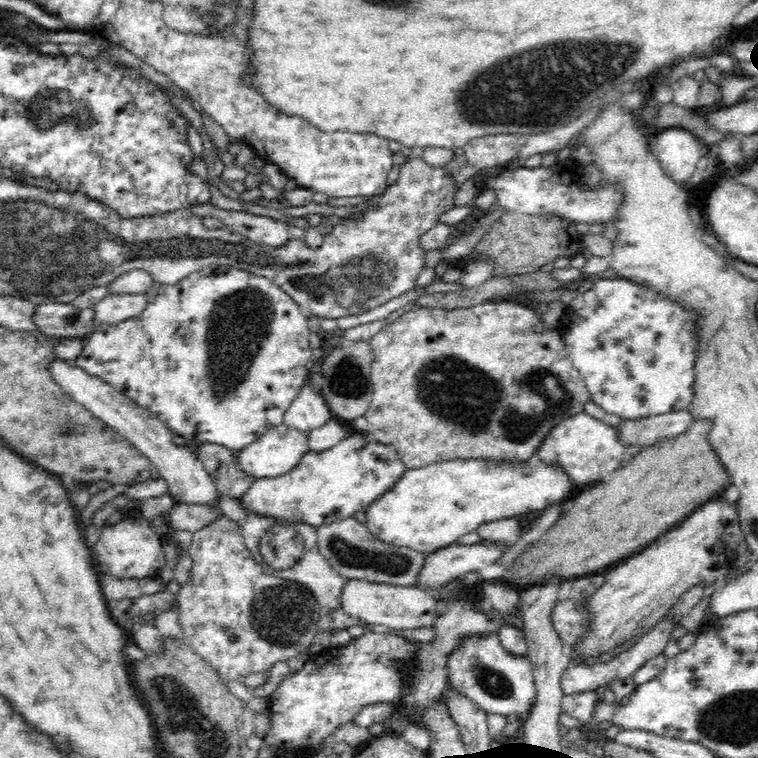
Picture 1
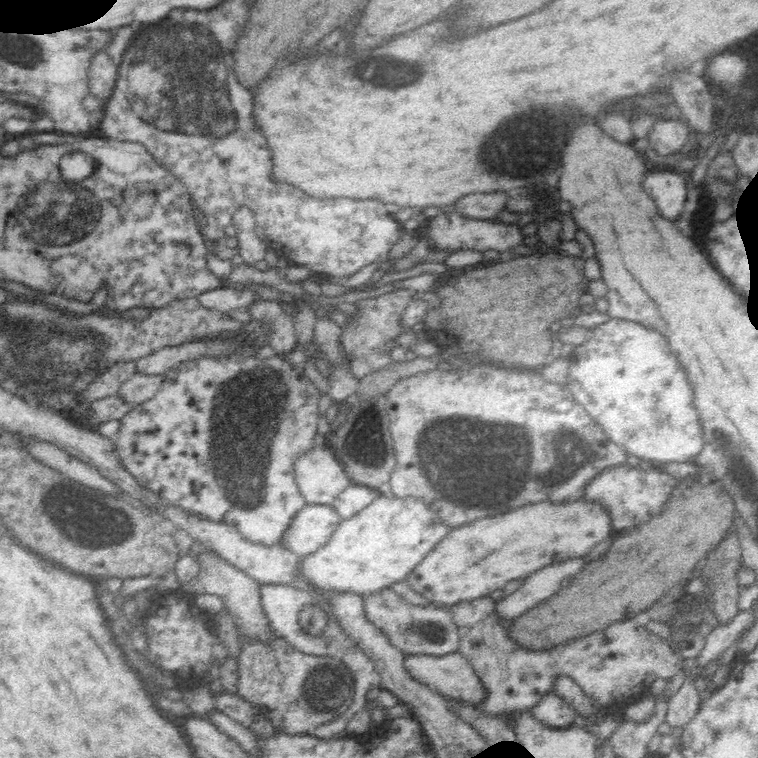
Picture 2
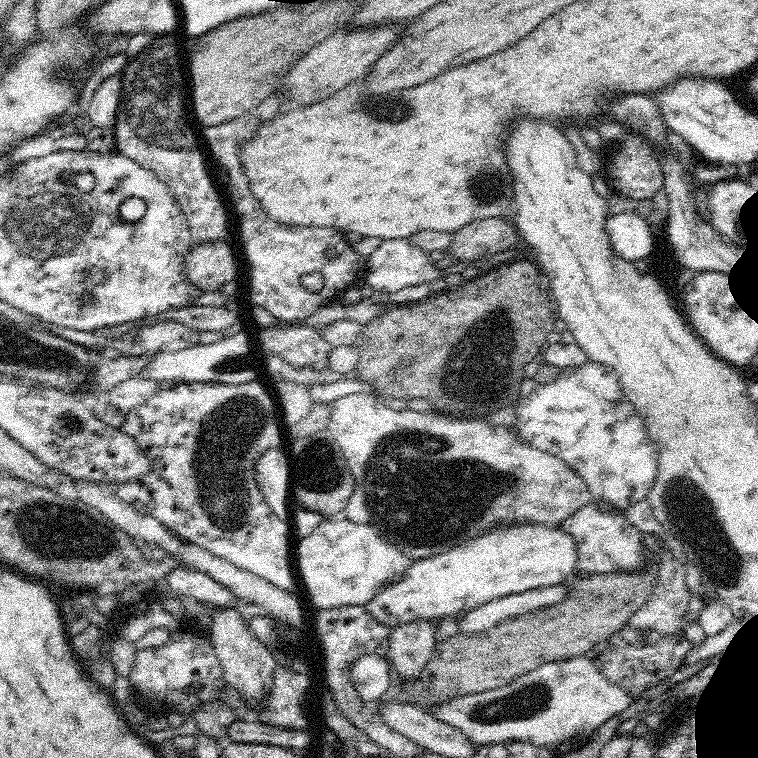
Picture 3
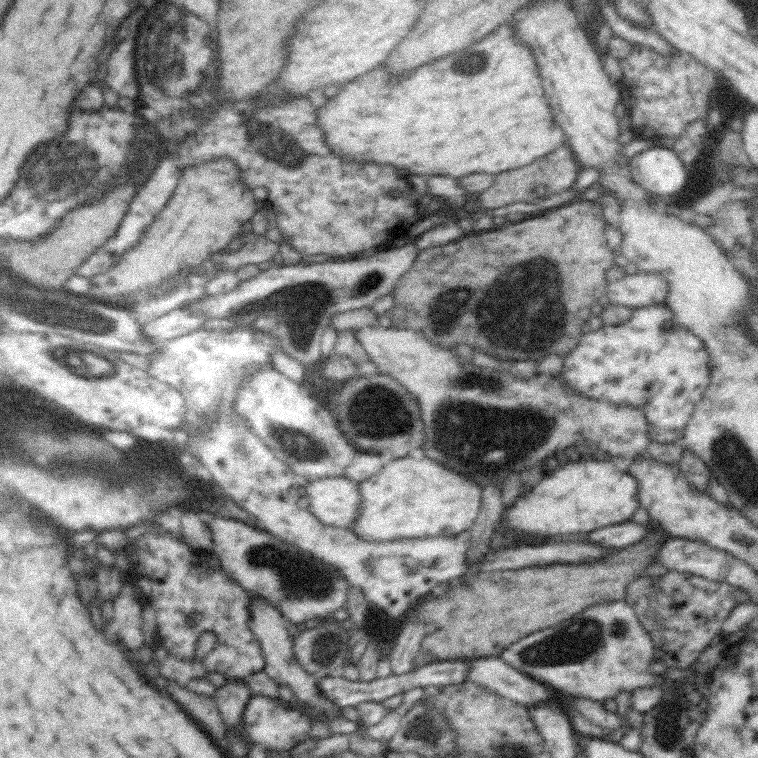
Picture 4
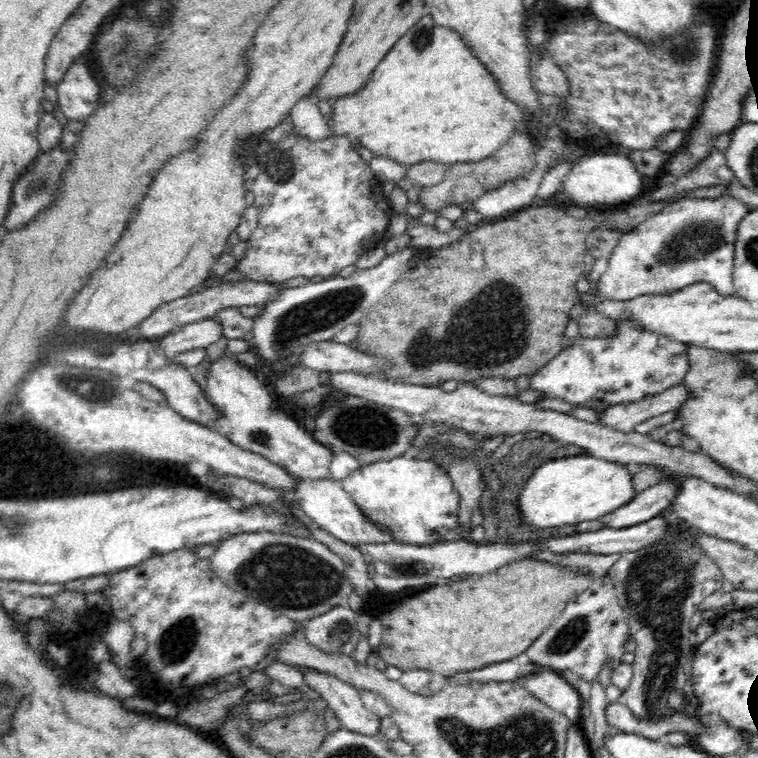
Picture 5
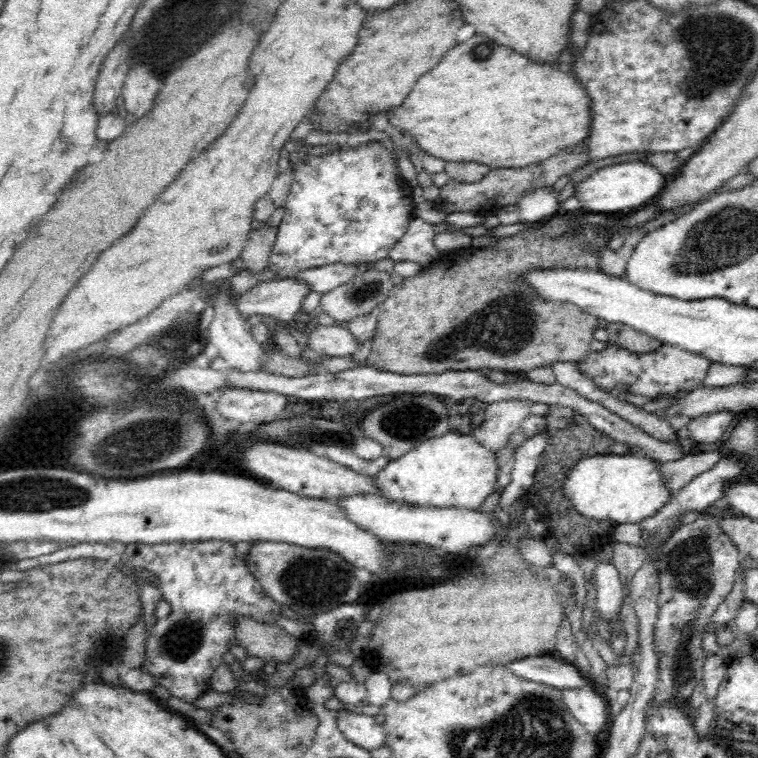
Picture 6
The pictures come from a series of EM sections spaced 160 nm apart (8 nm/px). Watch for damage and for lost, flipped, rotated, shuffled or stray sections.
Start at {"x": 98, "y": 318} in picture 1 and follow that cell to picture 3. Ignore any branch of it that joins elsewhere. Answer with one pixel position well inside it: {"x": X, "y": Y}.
{"x": 133, "y": 393}

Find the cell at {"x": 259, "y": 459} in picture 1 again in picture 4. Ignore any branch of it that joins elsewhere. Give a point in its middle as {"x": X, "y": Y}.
{"x": 334, "y": 500}

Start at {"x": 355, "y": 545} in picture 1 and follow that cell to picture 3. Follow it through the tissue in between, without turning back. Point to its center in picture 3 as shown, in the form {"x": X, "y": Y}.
{"x": 370, "y": 673}

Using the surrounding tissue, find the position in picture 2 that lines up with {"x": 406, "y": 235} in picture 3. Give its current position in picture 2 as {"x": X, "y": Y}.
{"x": 450, "y": 199}

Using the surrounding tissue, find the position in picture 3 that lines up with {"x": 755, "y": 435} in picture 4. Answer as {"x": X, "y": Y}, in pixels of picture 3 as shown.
{"x": 710, "y": 490}

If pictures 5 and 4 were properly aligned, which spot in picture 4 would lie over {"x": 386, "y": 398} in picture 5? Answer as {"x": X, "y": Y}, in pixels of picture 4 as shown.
{"x": 415, "y": 382}

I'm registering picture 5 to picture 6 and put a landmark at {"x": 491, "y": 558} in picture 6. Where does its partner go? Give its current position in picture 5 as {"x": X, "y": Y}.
{"x": 477, "y": 564}

